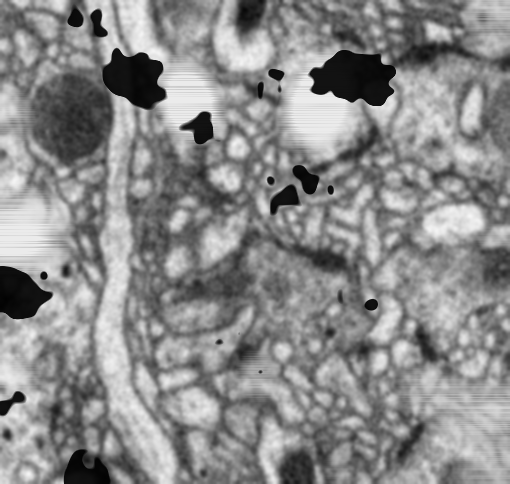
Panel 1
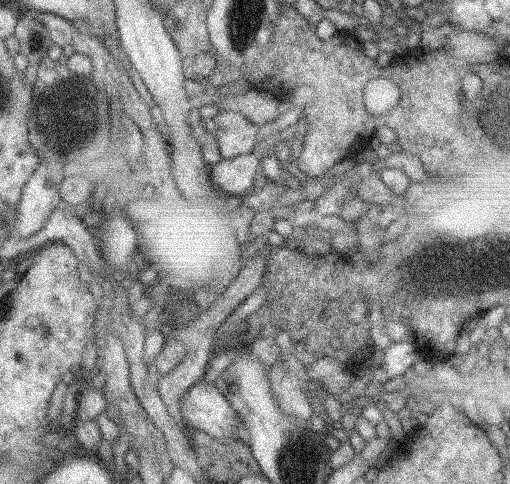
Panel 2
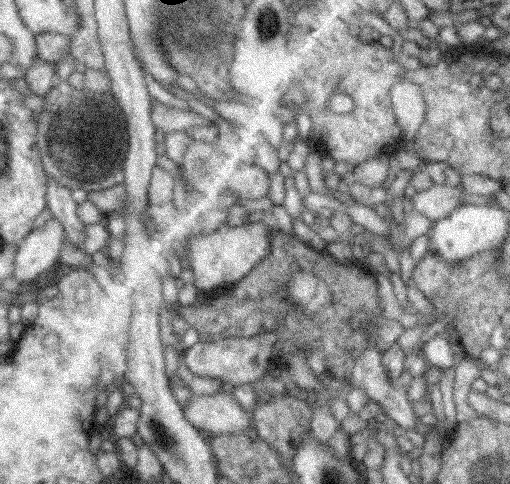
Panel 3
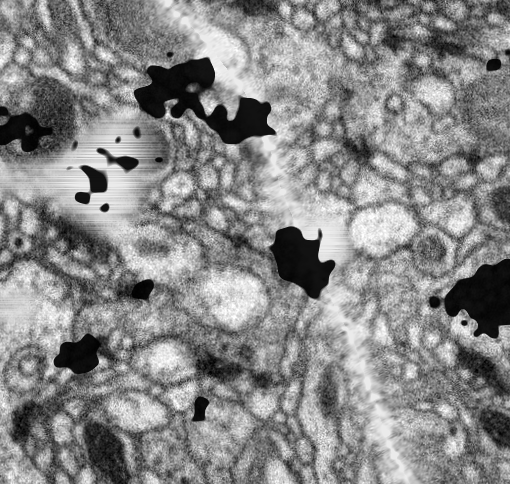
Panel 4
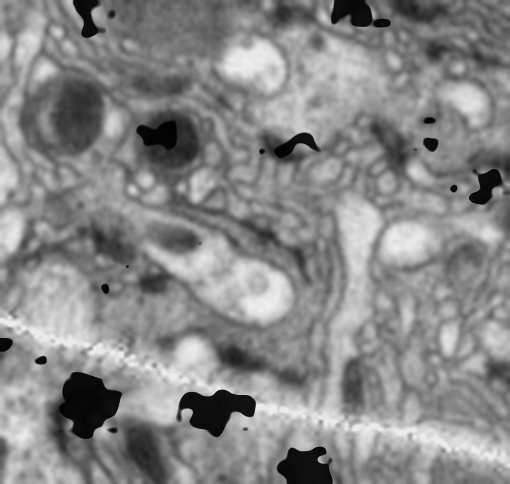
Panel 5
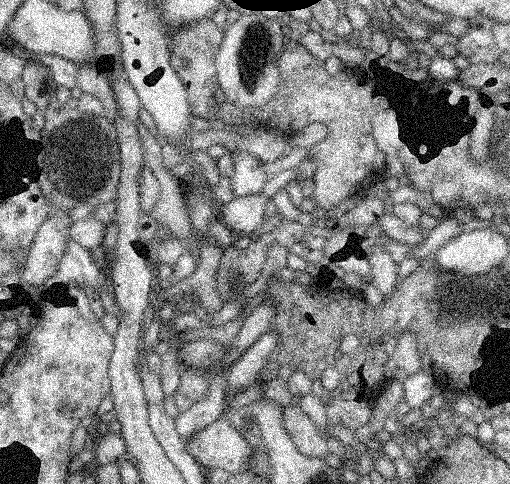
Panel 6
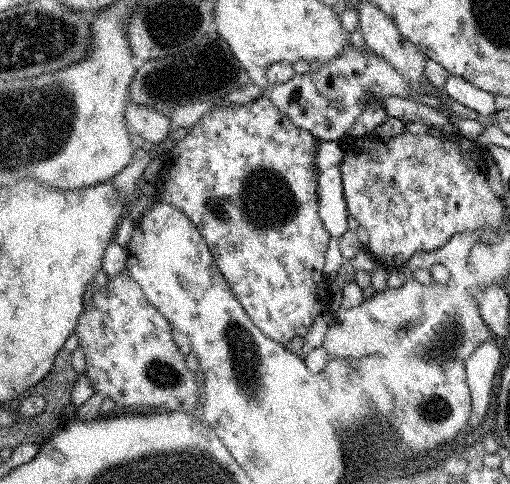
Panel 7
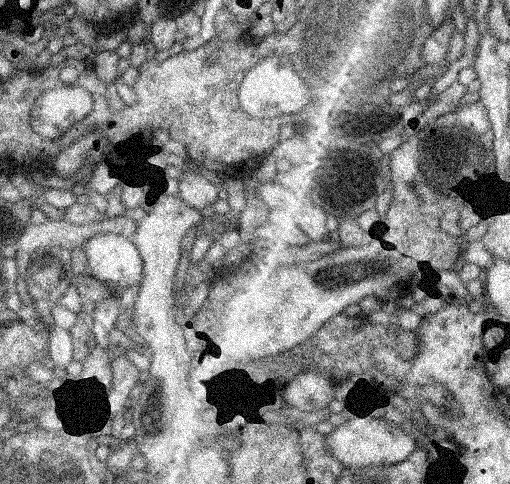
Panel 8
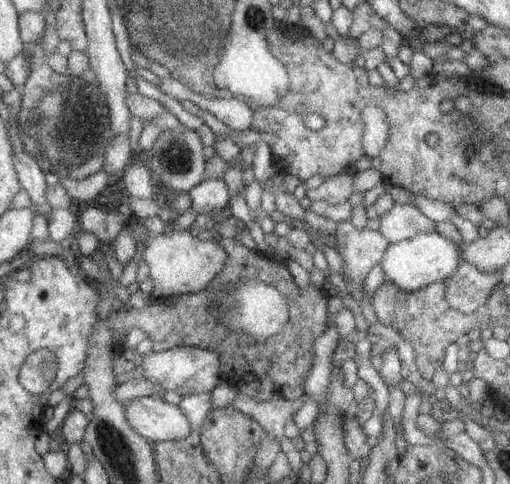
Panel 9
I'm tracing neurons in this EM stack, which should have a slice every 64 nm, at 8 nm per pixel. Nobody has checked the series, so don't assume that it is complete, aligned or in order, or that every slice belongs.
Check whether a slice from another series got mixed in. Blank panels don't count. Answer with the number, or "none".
7

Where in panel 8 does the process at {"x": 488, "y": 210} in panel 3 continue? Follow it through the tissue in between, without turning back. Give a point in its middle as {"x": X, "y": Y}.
{"x": 113, "y": 260}

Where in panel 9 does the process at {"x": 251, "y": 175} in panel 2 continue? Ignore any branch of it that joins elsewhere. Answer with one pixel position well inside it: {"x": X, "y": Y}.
{"x": 211, "y": 196}

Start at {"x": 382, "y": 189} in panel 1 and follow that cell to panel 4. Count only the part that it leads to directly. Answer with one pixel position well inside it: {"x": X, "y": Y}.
{"x": 371, "y": 190}

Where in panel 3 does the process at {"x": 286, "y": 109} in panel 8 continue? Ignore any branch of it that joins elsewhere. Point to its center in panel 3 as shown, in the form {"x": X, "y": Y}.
{"x": 265, "y": 72}

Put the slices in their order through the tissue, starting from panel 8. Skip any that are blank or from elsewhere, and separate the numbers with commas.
8, 5, 4, 9, 3, 1, 6, 2

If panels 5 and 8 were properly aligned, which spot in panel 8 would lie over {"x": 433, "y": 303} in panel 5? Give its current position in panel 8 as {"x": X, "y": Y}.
{"x": 78, "y": 313}

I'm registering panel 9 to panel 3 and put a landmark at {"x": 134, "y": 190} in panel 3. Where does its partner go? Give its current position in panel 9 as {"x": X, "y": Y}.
{"x": 109, "y": 179}

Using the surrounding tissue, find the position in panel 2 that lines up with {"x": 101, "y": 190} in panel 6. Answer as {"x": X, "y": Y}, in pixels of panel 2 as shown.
{"x": 90, "y": 149}

